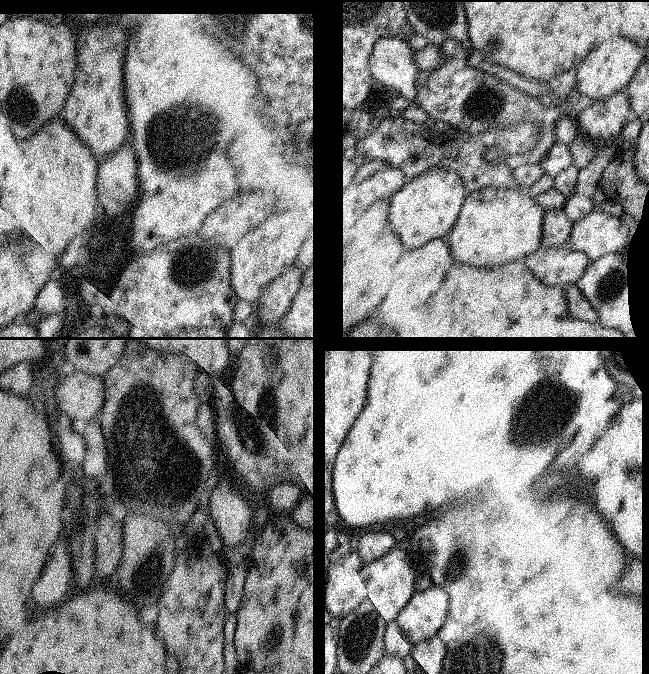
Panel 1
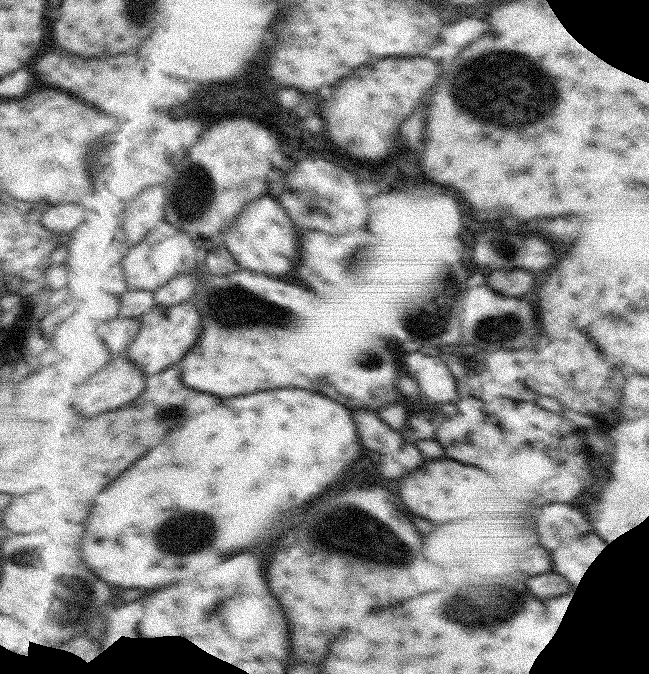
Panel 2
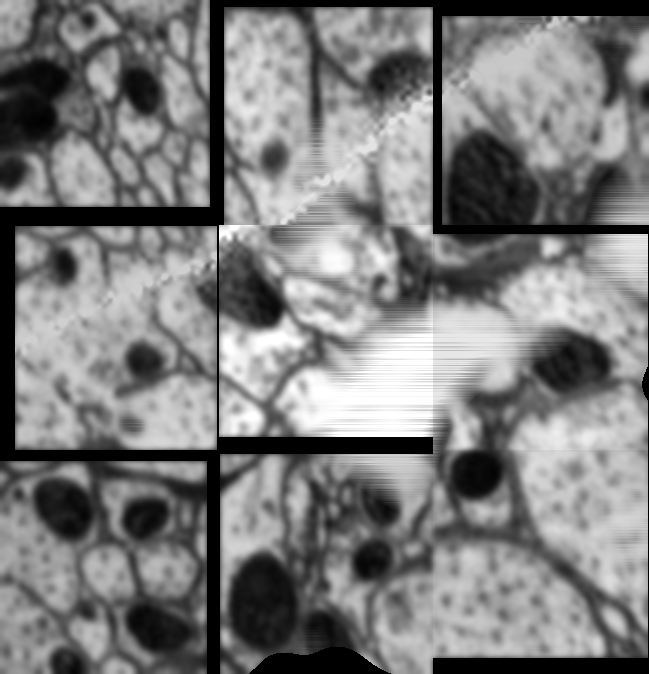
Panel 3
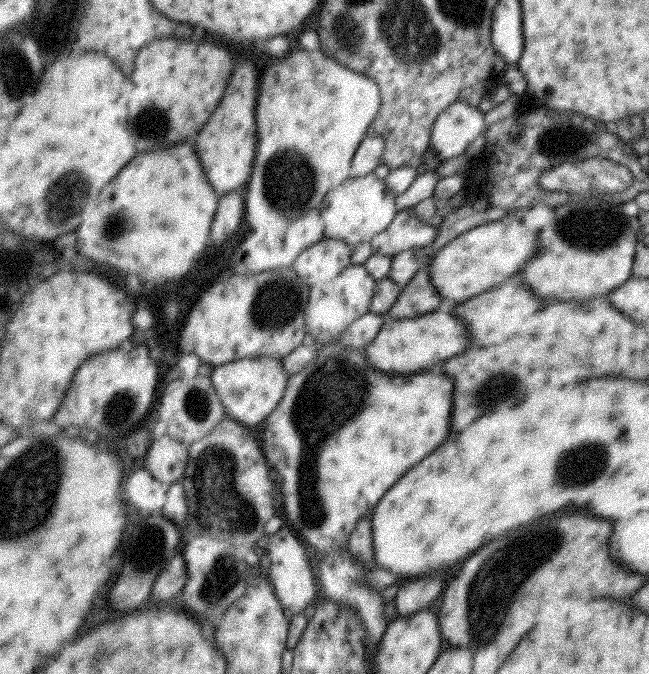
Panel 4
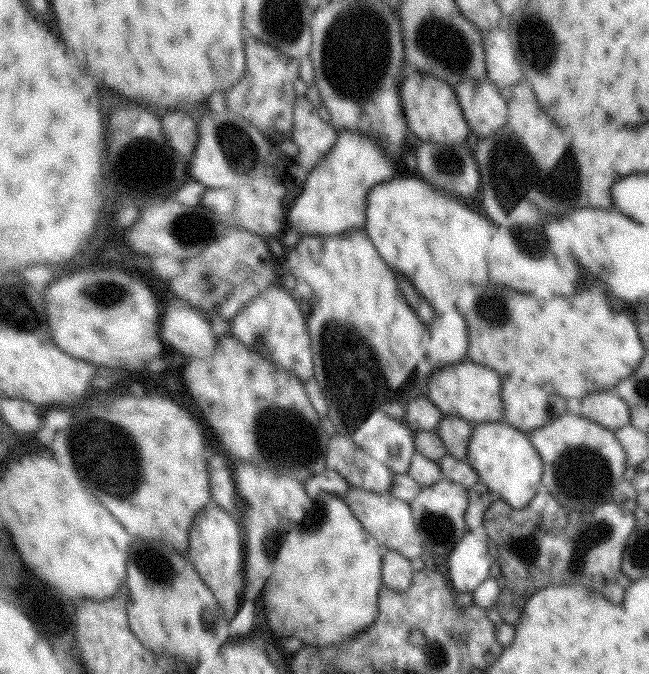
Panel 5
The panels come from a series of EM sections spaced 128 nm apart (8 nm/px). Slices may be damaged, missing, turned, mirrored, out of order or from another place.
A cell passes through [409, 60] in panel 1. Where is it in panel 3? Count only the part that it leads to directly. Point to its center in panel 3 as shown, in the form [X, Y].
[104, 73]

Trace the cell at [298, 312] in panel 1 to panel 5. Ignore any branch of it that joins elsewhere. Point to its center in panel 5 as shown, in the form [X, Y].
[472, 392]

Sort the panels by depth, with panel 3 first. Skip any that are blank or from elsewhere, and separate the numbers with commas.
3, 5, 4, 2, 1

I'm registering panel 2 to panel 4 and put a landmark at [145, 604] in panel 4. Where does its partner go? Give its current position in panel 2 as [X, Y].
[544, 266]

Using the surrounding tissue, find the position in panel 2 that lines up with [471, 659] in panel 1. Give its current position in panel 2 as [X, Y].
[478, 598]

